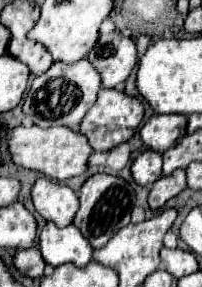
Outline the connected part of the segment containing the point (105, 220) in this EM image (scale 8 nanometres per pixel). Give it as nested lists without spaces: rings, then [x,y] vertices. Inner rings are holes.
[[[93,174],[85,180],[85,184],[79,190],[81,208],[73,220],[73,224],[81,230],[81,234],[89,240],[93,248],[101,248],[109,242],[109,238],[129,224],[131,208],[135,204],[135,190],[119,176],[109,174]]]

